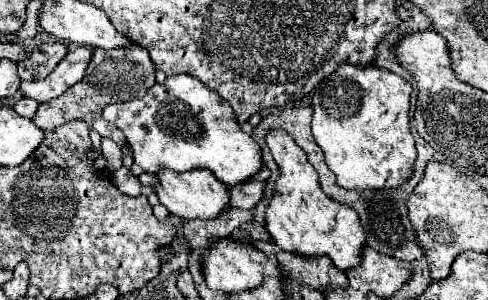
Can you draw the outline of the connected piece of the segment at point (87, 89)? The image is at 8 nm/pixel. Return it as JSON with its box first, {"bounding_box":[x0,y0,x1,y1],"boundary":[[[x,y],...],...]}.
{"bounding_box":[34,42,156,147],"boundary":[[[130,42],[128,48],[122,50],[94,50],[92,62],[86,68],[84,78],[70,86],[64,94],[60,94],[58,98],[40,104],[36,114],[34,114],[34,122],[44,128],[44,130],[54,130],[70,120],[84,120],[91,129],[98,130],[98,134],[102,137],[112,139],[119,147],[126,144],[124,134],[110,122],[106,122],[102,118],[102,110],[108,104],[120,102],[120,100],[134,100],[140,98],[148,92],[148,88],[152,88],[156,84],[154,80],[154,64],[146,52],[144,46],[138,46],[136,42]]]}

